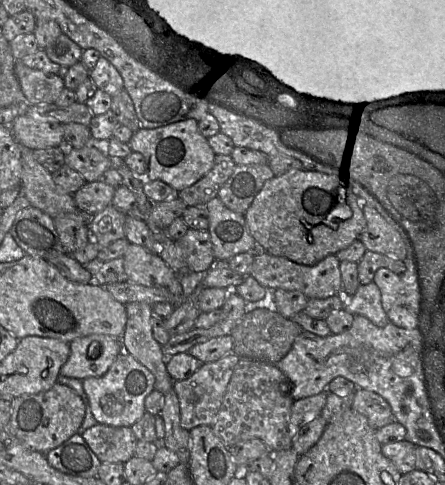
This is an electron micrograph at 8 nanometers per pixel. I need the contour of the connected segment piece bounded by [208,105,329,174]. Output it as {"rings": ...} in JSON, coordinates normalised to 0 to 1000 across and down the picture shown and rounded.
{"rings":[[[467,216],[467,233],[483,241],[494,272],[519,285],[530,303],[578,309],[604,324],[652,322],[672,330],[690,351],[739,359],[739,342],[643,305],[629,293],[625,276],[589,254],[524,235],[483,216]]]}

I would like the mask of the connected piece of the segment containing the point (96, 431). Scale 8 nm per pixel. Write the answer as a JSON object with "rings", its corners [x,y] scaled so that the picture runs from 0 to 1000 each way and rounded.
{"rings":[[[218,872],[191,887],[182,899],[227,955],[281,955],[303,936],[308,903],[294,880]]]}

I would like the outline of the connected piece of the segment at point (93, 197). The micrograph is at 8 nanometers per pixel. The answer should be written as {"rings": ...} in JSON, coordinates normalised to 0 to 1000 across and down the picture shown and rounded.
{"rings":[[[218,371],[191,375],[162,406],[182,437],[211,443],[249,421],[256,394],[258,386]]]}

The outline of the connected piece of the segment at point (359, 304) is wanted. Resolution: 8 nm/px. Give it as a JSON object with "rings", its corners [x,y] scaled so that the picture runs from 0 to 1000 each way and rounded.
{"rings":[[[840,579],[807,588],[793,610],[778,612],[778,627],[771,637],[793,649],[813,649],[852,674],[874,666],[858,633],[854,598]]]}

